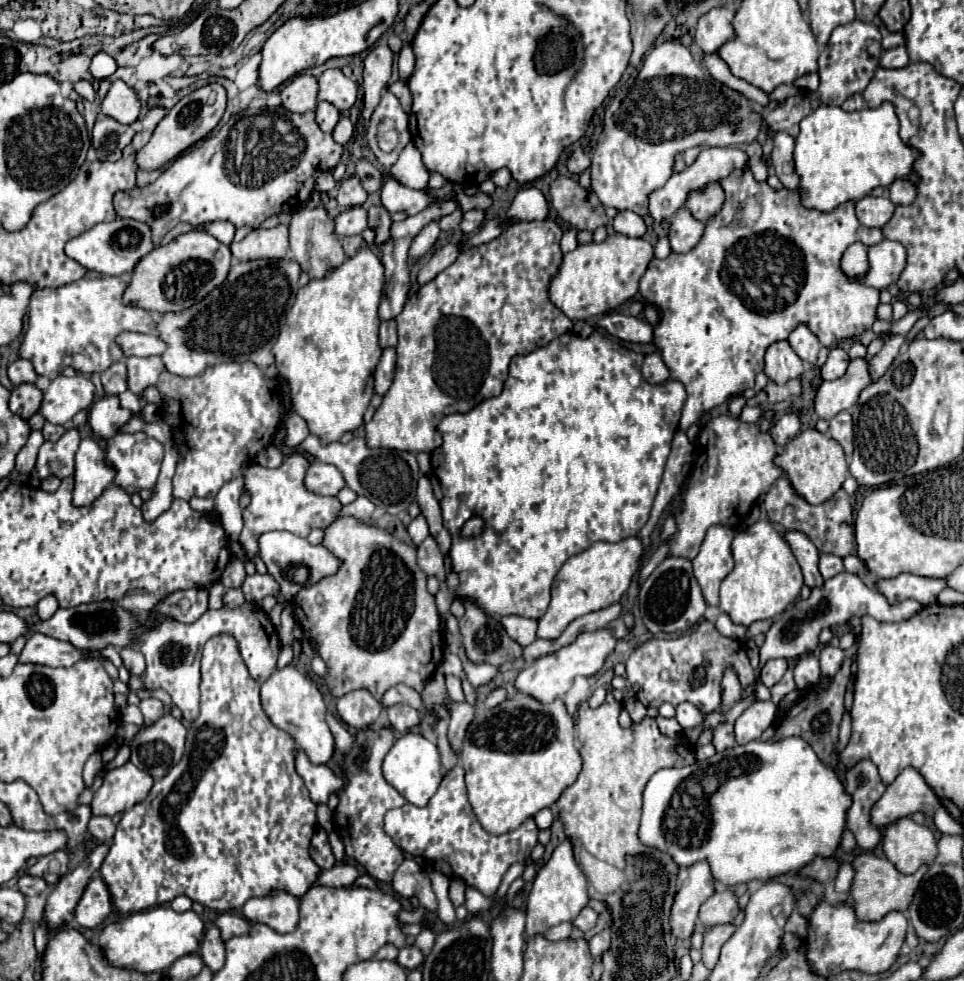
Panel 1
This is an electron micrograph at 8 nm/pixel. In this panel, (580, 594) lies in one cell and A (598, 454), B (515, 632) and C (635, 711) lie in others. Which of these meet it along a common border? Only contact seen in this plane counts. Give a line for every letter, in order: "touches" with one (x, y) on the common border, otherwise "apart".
A: touches (572, 556)
B: touches (536, 628)
C: apart

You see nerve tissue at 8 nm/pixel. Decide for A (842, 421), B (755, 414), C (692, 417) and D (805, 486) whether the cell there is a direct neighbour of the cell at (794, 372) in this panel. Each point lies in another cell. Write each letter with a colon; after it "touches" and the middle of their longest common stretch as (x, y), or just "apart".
A: apart
B: apart
C: touches (767, 349)
D: apart

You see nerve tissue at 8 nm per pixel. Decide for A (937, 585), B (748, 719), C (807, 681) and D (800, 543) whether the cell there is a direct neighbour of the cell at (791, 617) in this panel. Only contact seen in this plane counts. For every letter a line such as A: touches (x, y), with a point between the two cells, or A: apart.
A: touches (899, 601)
B: apart
C: touches (805, 654)
D: touches (818, 586)

